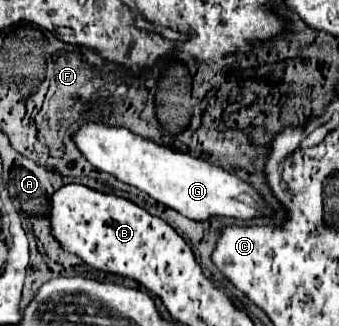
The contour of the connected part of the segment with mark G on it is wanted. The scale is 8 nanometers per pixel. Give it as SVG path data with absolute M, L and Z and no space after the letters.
M87 122L79 126L71 140L81 154L101 172L113 174L117 180L147 192L157 202L181 212L191 220L205 220L209 216L233 216L249 220L263 214L263 198L241 178L205 160L193 158L185 152L175 152L153 140L139 138L139 134L121 126L103 126L101 122Z

